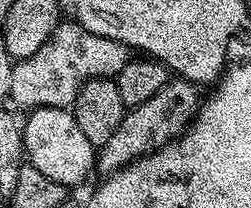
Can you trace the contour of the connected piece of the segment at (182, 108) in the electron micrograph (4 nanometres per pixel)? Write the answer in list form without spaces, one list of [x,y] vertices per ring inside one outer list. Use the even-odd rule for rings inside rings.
[[[176,76],[167,82],[146,104],[138,104],[131,107],[125,113],[122,124],[118,124],[118,132],[106,140],[104,146],[98,150],[98,170],[101,175],[115,174],[124,166],[129,166],[136,159],[146,154],[159,150],[168,142],[174,142],[192,124],[192,119],[198,113],[198,98],[196,102],[197,87],[193,83],[185,82],[183,78]]]

